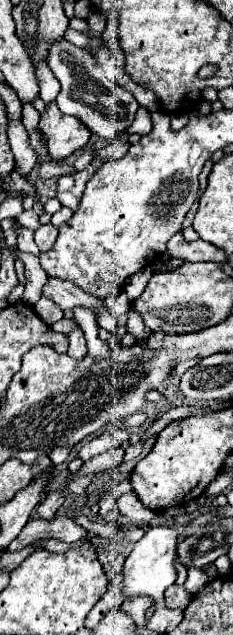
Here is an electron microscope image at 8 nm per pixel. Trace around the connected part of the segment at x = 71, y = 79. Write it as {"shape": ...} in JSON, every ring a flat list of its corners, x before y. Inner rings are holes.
{"shape":[[62,39,60,43,54,43,50,47,48,67,62,85,62,91,56,97,56,105,64,115,80,119,94,135,102,137,104,141,118,139,118,135,132,125,136,109,140,107,138,101,132,93,104,77,102,69,96,67,92,53,86,53,84,49,78,49,66,39]]}

